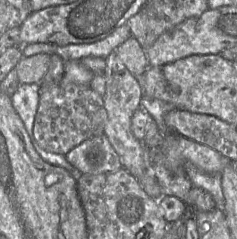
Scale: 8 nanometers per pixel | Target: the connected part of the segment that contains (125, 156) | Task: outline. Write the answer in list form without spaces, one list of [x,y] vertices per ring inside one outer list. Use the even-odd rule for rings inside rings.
[[[115,51],[111,52],[105,61],[106,91],[103,99],[107,111],[107,120],[104,126],[104,135],[119,155],[122,168],[135,178],[139,178],[144,175],[147,169],[146,151],[142,141],[138,140],[131,131],[131,120],[134,112],[142,107],[143,89],[141,81],[125,67]]]

